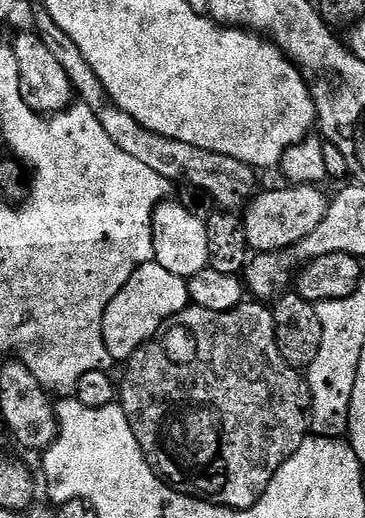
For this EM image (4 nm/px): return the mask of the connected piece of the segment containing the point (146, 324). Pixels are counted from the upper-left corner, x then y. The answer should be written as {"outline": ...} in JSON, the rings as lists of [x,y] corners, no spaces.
{"outline":[[[155,262],[136,269],[130,282],[126,282],[122,290],[118,290],[104,315],[104,345],[113,361],[131,360],[135,352],[177,312],[176,299],[180,294],[182,296],[182,292],[176,287],[181,287],[181,284],[179,277]]]}

